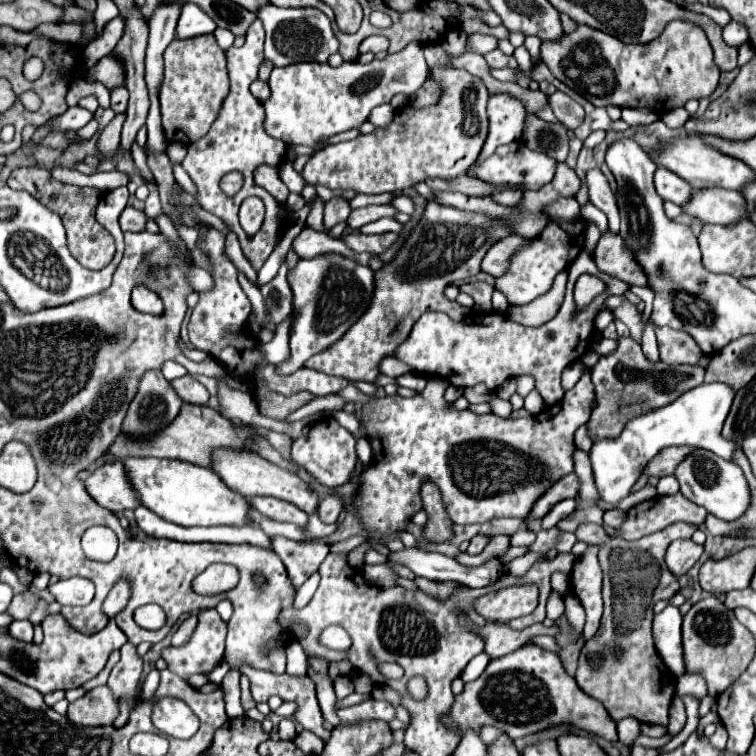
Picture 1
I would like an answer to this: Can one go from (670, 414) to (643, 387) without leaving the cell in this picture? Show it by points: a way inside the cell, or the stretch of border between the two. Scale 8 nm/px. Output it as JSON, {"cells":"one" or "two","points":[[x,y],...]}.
{"cells":"two","points":[[625,425],[628,423],[628,420],[640,414],[664,407],[666,404],[671,404],[678,396],[698,386]]}

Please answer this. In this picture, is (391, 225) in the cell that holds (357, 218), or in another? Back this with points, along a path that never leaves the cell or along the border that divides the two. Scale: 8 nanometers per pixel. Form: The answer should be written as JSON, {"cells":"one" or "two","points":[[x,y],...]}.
{"cells":"two","points":[[359,231],[359,229],[362,226],[364,226],[364,224],[375,222],[376,220],[379,220],[383,217],[394,217]]}

